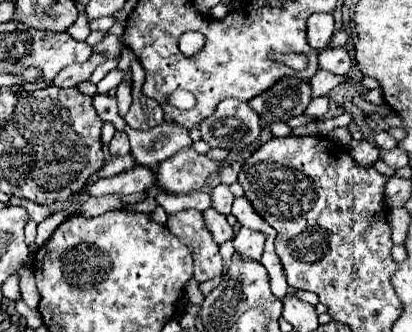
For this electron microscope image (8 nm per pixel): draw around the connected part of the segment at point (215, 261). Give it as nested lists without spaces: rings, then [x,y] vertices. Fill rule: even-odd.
[[[184,210],[168,216],[168,230],[176,234],[192,250],[194,256],[194,278],[198,282],[216,278],[222,274],[224,260],[218,252],[218,244],[212,240],[208,228],[204,228],[202,212]]]

